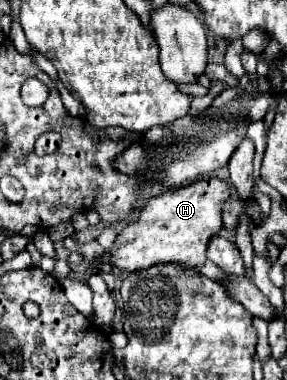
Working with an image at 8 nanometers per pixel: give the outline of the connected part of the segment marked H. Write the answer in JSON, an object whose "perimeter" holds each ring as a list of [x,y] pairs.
{"perimeter":[[[212,178],[148,198],[136,224],[126,226],[116,236],[114,246],[102,254],[102,262],[110,262],[126,272],[140,272],[166,262],[180,268],[200,268],[206,262],[208,240],[222,228],[222,206],[228,202],[228,190],[226,182]]]}

